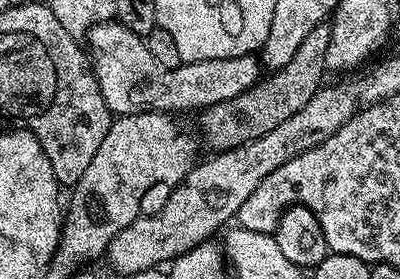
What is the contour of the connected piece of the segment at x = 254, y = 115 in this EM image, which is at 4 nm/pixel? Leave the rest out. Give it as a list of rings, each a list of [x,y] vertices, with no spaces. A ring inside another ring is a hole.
[[[324,24],[322,26],[318,26],[317,28],[313,28],[313,32],[309,32],[309,36],[305,36],[304,42],[301,44],[301,48],[297,48],[297,53],[294,54],[293,60],[289,60],[289,64],[287,66],[282,66],[280,70],[270,71],[262,80],[255,83],[254,86],[250,86],[245,92],[241,92],[241,96],[237,96],[233,100],[225,100],[224,102],[218,102],[217,104],[213,104],[212,106],[207,107],[206,110],[202,111],[202,114],[198,117],[199,120],[199,130],[198,133],[201,135],[203,133],[202,141],[205,143],[207,141],[208,151],[218,152],[221,150],[232,150],[233,148],[237,148],[238,146],[244,146],[245,144],[249,144],[249,140],[257,140],[257,136],[265,136],[265,132],[273,132],[273,128],[277,128],[277,124],[282,124],[284,120],[289,120],[289,116],[294,116],[297,112],[301,112],[301,108],[305,108],[305,104],[309,104],[309,100],[313,100],[313,96],[317,93],[318,90],[324,85],[325,79],[323,79],[323,74],[326,75],[328,73],[327,65],[325,64],[325,52],[329,52],[329,36],[331,35],[331,27],[330,25]]]

